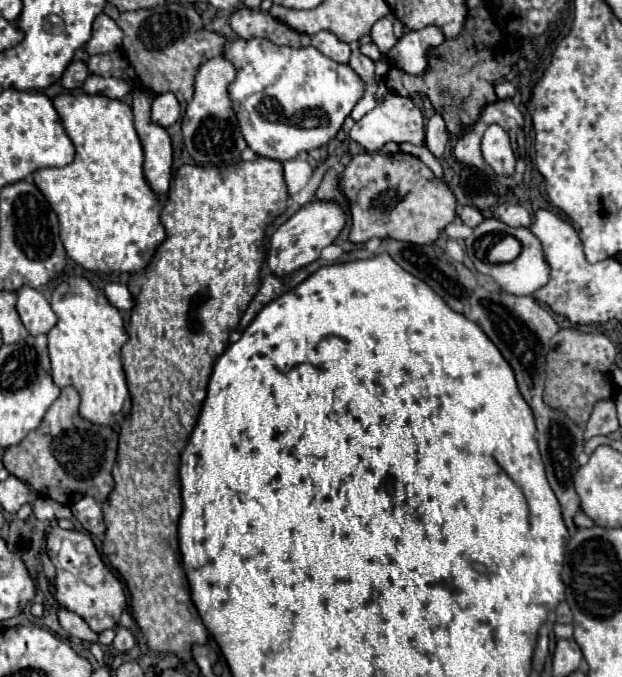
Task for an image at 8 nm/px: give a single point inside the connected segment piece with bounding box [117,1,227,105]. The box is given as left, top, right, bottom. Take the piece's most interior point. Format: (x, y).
(165, 45)

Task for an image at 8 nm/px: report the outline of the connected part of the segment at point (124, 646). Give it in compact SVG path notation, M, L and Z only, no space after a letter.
M117 627L117 635L115 635L115 641L113 641L113 647L117 651L125 653L125 651L131 651L133 645L135 645L135 639L133 639L131 631L129 629L123 629L123 627Z

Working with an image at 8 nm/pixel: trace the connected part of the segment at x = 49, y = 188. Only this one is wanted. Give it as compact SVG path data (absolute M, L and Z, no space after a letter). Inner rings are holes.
M61 93L53 105L75 145L75 159L61 169L37 169L33 183L57 213L59 237L67 255L83 269L97 273L143 271L163 243L165 229L159 221L159 197L143 179L143 147L133 127L131 107L87 93Z

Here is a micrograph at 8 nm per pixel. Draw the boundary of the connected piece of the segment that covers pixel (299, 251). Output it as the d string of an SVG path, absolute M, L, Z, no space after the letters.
M313 201L305 207L301 207L289 221L285 221L271 237L269 253L267 253L267 265L273 275L285 277L295 273L297 269L313 263L319 259L321 251L335 241L335 237L345 227L345 213L337 203L319 203Z

